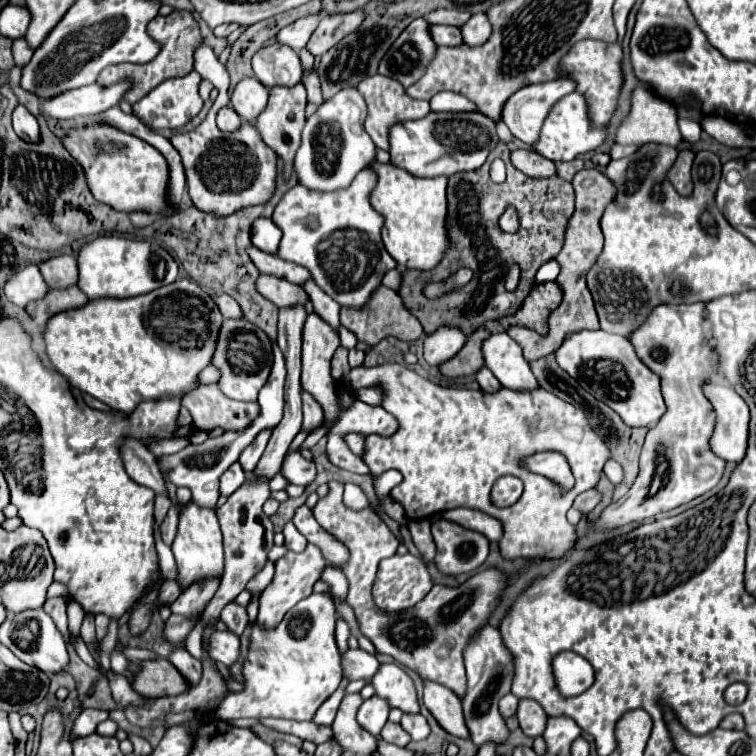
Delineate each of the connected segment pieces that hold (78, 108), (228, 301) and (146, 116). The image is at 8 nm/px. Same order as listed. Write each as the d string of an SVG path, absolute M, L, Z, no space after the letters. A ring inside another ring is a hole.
M121 80L111 86L91 84L77 90L69 90L51 100L43 100L43 114L59 120L69 120L69 118L79 120L95 116L101 114L103 110L109 110L111 106L117 106L129 88L131 82Z
M219 294L219 296L215 296L215 302L217 302L217 306L219 306L223 318L241 318L241 316L243 316L239 304L237 304L231 296Z
M193 70L191 74L183 76L183 78L171 78L165 80L163 84L159 84L157 88L153 88L149 94L145 94L139 102L133 104L133 114L149 128L159 130L159 128L181 128L185 122L189 122L193 116L199 114L199 110L203 108L203 100L199 96L199 82L201 76Z

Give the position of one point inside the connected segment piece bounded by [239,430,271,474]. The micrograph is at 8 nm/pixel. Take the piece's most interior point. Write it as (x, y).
(251, 454)

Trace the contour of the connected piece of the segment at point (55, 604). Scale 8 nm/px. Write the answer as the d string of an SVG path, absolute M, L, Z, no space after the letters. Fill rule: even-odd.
M49 598L43 606L43 610L53 618L55 626L59 628L59 632L63 634L65 642L69 644L69 628L67 628L67 614L65 614L65 608L67 608L67 598Z

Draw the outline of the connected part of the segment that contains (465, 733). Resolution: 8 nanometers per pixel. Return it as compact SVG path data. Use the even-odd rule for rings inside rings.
M425 682L423 686L425 686L423 702L427 710L433 714L433 718L439 722L439 726L455 738L469 740L469 730L465 726L461 700L455 694L451 694L451 690L435 682Z

